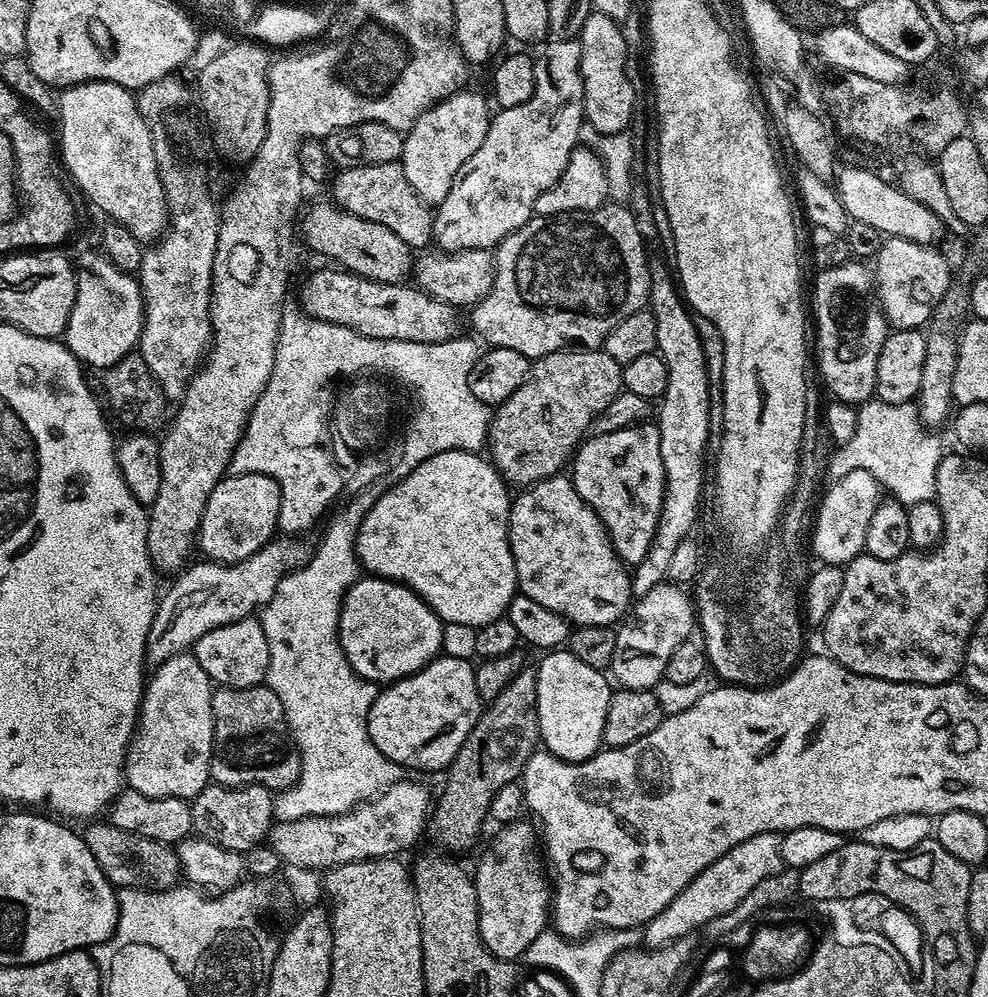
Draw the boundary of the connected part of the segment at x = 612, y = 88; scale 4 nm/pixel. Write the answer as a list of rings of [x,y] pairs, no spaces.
[[[589,11],[579,34],[582,46],[582,82],[584,83],[584,119],[602,134],[625,131],[636,108],[636,88],[628,77],[628,44],[621,25],[606,14]]]

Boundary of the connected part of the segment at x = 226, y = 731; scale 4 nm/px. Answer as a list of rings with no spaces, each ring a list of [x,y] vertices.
[[[267,686],[217,687],[212,693],[214,738],[211,779],[228,788],[257,784],[269,790],[294,788],[300,781],[300,750],[278,702],[278,694]]]

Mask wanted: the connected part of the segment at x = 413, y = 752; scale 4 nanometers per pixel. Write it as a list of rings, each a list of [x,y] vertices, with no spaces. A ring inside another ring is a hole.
[[[441,654],[414,675],[377,691],[368,715],[368,733],[372,744],[404,769],[443,773],[474,730],[481,711],[473,661]]]

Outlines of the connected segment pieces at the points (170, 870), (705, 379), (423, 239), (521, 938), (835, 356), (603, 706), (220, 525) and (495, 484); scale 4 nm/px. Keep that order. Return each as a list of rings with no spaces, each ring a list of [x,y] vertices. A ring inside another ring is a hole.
[[[92,822],[83,829],[82,835],[94,862],[106,874],[106,878],[117,889],[144,888],[147,892],[167,892],[179,885],[182,880],[180,863],[175,847],[142,838],[142,834],[130,834],[130,830],[118,830],[111,822]]]
[[[653,259],[649,274],[647,307],[654,318],[656,351],[660,353],[662,362],[666,362],[666,390],[658,404],[660,417],[654,420],[660,439],[666,486],[654,542],[644,561],[635,565],[631,573],[632,594],[636,598],[649,594],[654,586],[665,583],[674,550],[679,543],[693,535],[692,527],[700,516],[700,499],[704,496],[704,455],[708,452],[708,435],[712,432],[712,400],[714,404],[706,350],[702,350],[698,326],[694,326],[693,313],[674,279],[673,269]]]
[[[403,163],[345,168],[335,173],[331,184],[331,199],[350,214],[394,230],[394,234],[398,234],[398,238],[402,238],[402,242],[406,242],[414,250],[427,249],[433,243],[433,209],[424,203],[414,186],[406,182]]]
[[[521,818],[503,825],[499,831],[474,871],[480,911],[480,937],[490,954],[500,960],[516,962],[549,927],[552,888],[549,877],[547,880],[540,869],[537,829],[527,819]]]
[[[849,262],[842,266],[834,266],[833,268],[825,268],[817,271],[814,277],[814,284],[816,284],[816,293],[813,294],[812,300],[810,296],[810,304],[816,307],[816,336],[820,339],[820,376],[824,379],[823,387],[833,392],[832,396],[837,401],[842,403],[859,406],[865,404],[868,400],[873,399],[876,394],[876,371],[878,370],[878,354],[882,354],[882,342],[886,342],[890,331],[890,325],[884,312],[880,308],[880,301],[876,295],[874,287],[874,272],[871,267],[868,268],[864,262]]]
[[[552,650],[535,665],[538,678],[538,722],[543,747],[560,760],[580,764],[601,751],[604,743],[606,710],[614,691],[601,669],[586,666],[567,650]]]
[[[226,474],[210,490],[210,498],[206,502],[206,510],[200,519],[198,533],[199,551],[204,551],[209,561],[217,564],[237,564],[246,558],[250,558],[259,548],[264,547],[269,540],[277,535],[280,523],[280,487],[274,478],[266,474],[238,474],[237,476]]]
[[[451,448],[442,454],[434,454],[430,458],[413,464],[407,470],[408,473],[393,486],[389,492],[384,492],[372,504],[372,509],[368,513],[360,516],[360,530],[356,535],[356,557],[360,559],[360,567],[365,573],[381,580],[394,580],[398,584],[404,584],[410,590],[414,590],[428,605],[435,610],[445,625],[461,624],[464,628],[475,630],[484,624],[489,624],[501,619],[507,613],[512,599],[518,594],[516,582],[516,563],[512,557],[512,547],[508,537],[508,519],[510,518],[509,485],[503,476],[496,470],[496,465],[483,460],[483,455],[475,452],[464,452],[460,448]]]

